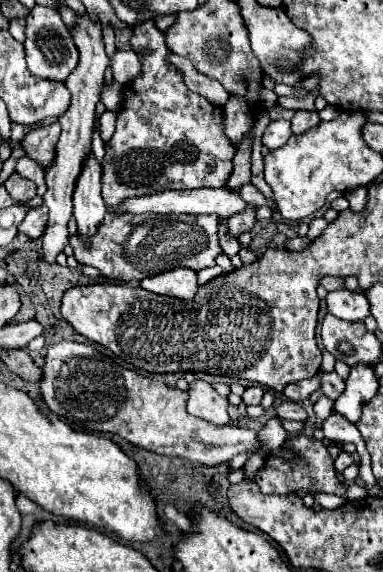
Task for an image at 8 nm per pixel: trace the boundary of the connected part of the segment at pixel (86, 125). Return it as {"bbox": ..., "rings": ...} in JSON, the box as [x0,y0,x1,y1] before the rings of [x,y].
{"bbox":[42,16,108,262],"rings":[[[78,16],[78,26],[70,32],[74,36],[74,42],[78,44],[80,62],[78,62],[78,68],[66,80],[66,88],[72,94],[72,104],[58,120],[62,126],[62,134],[56,144],[54,162],[44,168],[46,184],[48,184],[48,190],[44,194],[44,204],[50,210],[48,226],[42,236],[42,248],[44,248],[46,262],[56,262],[56,254],[62,252],[64,244],[68,242],[68,220],[72,216],[72,192],[76,188],[76,180],[82,172],[84,160],[92,150],[90,144],[92,144],[92,130],[94,130],[94,116],[96,116],[94,110],[98,104],[98,92],[104,86],[104,70],[108,66],[108,56],[104,52],[102,32],[98,32],[98,24],[94,24],[92,20],[86,20],[86,16]]]}

